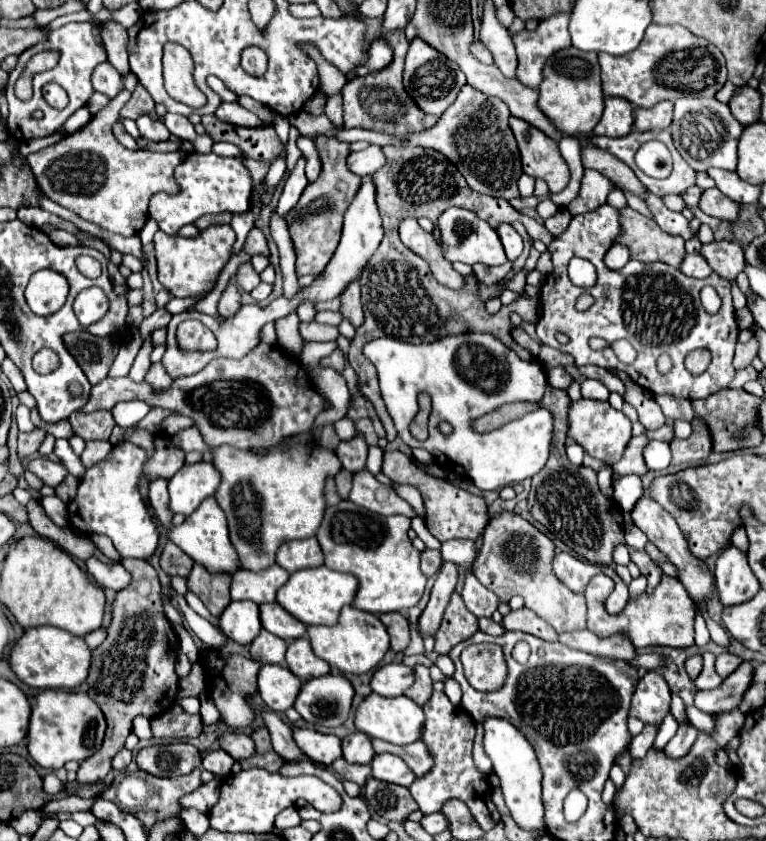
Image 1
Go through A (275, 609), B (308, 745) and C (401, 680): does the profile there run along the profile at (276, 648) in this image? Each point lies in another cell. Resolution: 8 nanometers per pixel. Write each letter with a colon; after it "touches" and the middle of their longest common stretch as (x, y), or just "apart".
A: touches (270, 632)
B: apart
C: apart

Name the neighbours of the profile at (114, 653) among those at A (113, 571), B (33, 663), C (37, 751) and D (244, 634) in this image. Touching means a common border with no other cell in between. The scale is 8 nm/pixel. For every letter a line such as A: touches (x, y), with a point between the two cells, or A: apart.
A: touches (129, 573)
B: touches (90, 665)
C: touches (105, 728)
D: apart

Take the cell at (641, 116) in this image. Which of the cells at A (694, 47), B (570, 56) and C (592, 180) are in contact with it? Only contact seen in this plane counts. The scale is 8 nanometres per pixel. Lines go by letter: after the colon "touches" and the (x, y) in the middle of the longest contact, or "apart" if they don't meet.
A: touches (654, 104)
B: apart
C: apart

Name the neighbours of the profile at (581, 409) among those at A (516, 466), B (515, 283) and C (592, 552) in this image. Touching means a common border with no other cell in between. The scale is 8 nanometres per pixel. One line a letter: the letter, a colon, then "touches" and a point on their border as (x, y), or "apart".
A: apart
B: apart
C: touches (568, 418)

